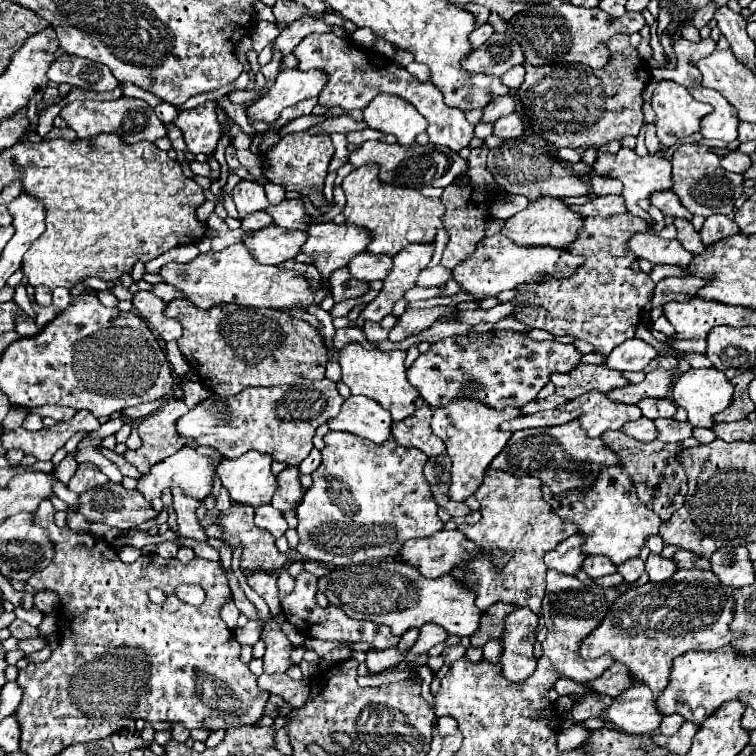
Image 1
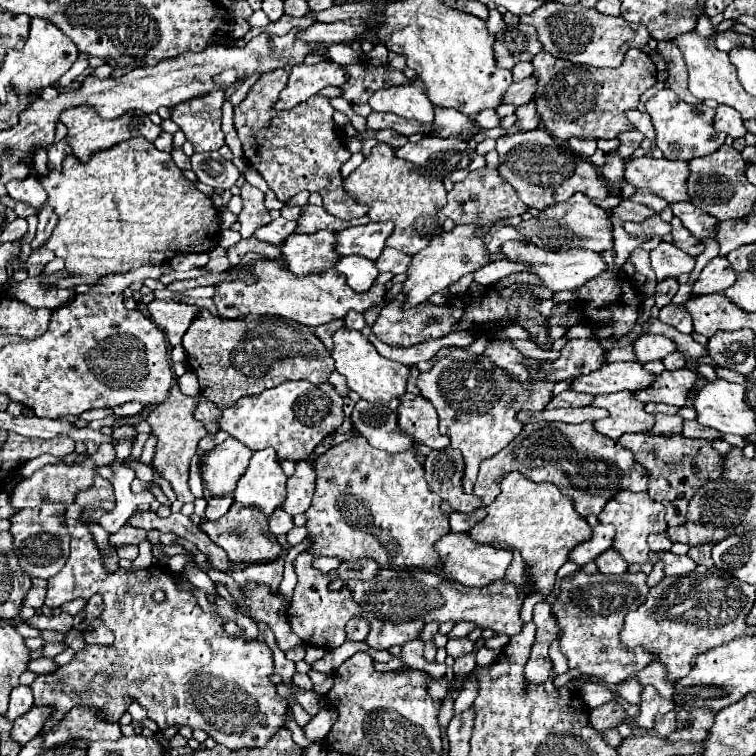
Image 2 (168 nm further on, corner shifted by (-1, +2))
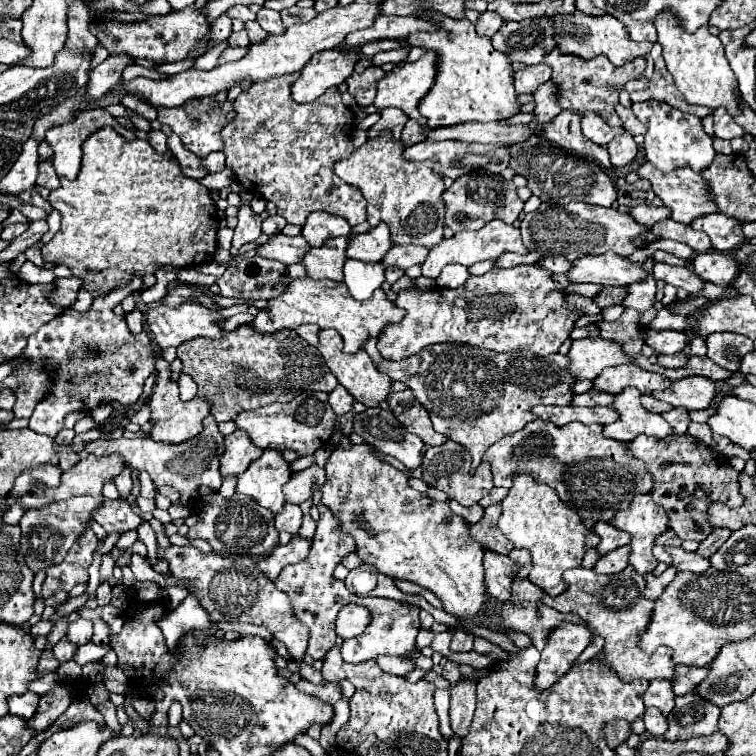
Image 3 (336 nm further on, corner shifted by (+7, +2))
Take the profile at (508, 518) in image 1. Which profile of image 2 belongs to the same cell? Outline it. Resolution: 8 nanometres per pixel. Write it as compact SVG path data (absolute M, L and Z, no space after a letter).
M513 471L501 479L499 487L501 493L491 505L485 507L487 517L479 521L467 535L479 543L499 541L519 549L531 589L535 593L549 595L559 567L567 561L567 553L579 545L579 541L587 541L587 537L591 537L591 527L573 509L571 497L559 493L553 483L533 483L531 479Z

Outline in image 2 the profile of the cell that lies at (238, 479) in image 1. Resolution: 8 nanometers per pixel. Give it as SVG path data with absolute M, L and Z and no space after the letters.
M255 451L247 471L235 485L233 497L241 505L253 505L261 513L271 515L285 501L285 481L287 475L275 457L275 451Z

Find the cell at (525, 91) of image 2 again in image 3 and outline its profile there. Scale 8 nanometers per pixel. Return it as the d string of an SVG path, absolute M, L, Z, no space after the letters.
M547 63L531 65L515 73L515 89L517 93L533 93L539 85L551 79L551 67Z

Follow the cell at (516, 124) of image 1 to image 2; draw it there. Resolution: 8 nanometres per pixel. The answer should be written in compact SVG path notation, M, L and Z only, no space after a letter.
M533 101L527 103L527 105L517 107L515 115L517 115L515 125L517 125L521 131L531 131L531 129L535 129L535 127L539 125L539 115L537 115L537 111L535 111L535 103L533 103Z

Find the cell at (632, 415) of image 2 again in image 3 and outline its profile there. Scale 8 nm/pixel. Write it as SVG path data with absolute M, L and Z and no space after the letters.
M635 387L623 389L619 395L615 395L615 405L611 405L619 413L619 421L605 425L603 435L615 439L615 441L633 441L637 435L651 435L657 439L665 439L673 435L671 425L655 413L649 413L641 405L641 393Z

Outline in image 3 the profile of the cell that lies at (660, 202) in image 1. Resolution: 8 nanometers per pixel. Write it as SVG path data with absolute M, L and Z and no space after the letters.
M713 213L711 217L701 217L691 223L693 229L699 229L711 237L713 249L717 251L733 251L741 243L745 243L745 235L741 237L743 221L735 217L725 217L723 213Z

